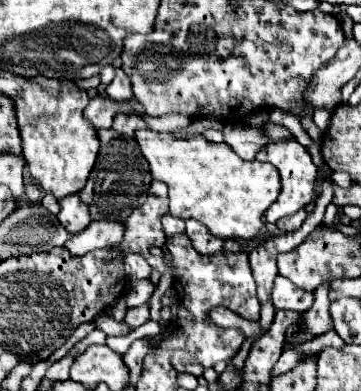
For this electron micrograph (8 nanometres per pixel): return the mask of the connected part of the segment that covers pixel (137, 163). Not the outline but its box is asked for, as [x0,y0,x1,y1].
[79,128,151,222]

